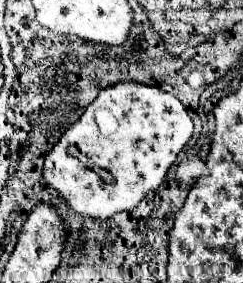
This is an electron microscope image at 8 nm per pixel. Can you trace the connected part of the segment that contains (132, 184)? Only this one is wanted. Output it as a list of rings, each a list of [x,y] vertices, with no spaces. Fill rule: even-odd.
[[[122,81],[102,89],[100,95],[86,107],[76,125],[72,125],[60,137],[60,141],[44,158],[42,177],[48,187],[58,191],[58,197],[62,197],[74,213],[104,221],[116,213],[134,209],[150,191],[156,191],[164,183],[170,165],[176,161],[190,137],[192,119],[174,95],[152,85]]]

